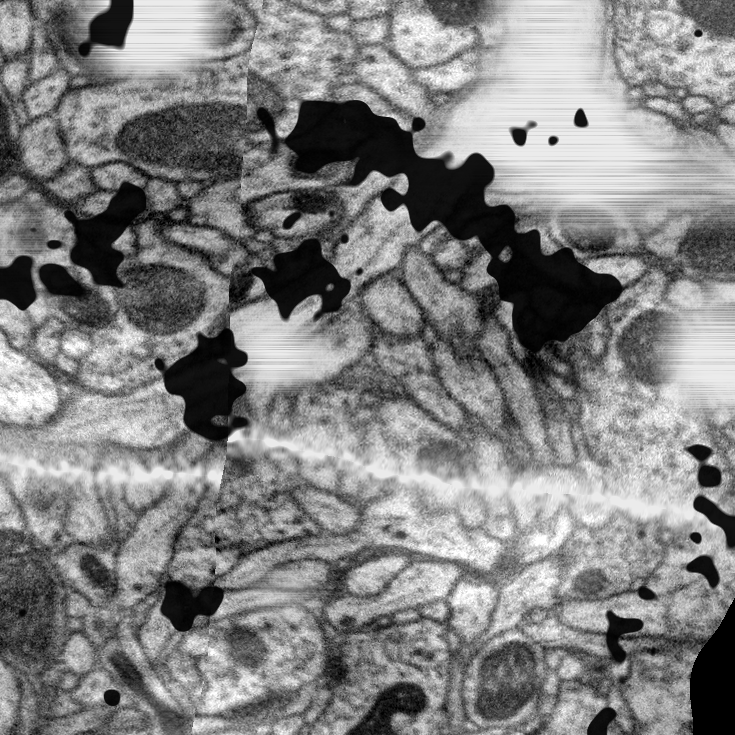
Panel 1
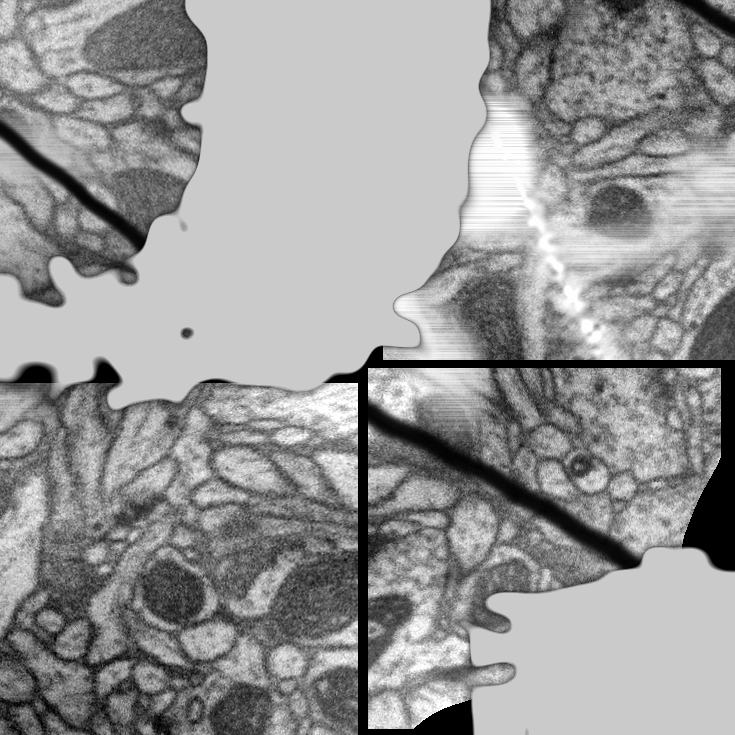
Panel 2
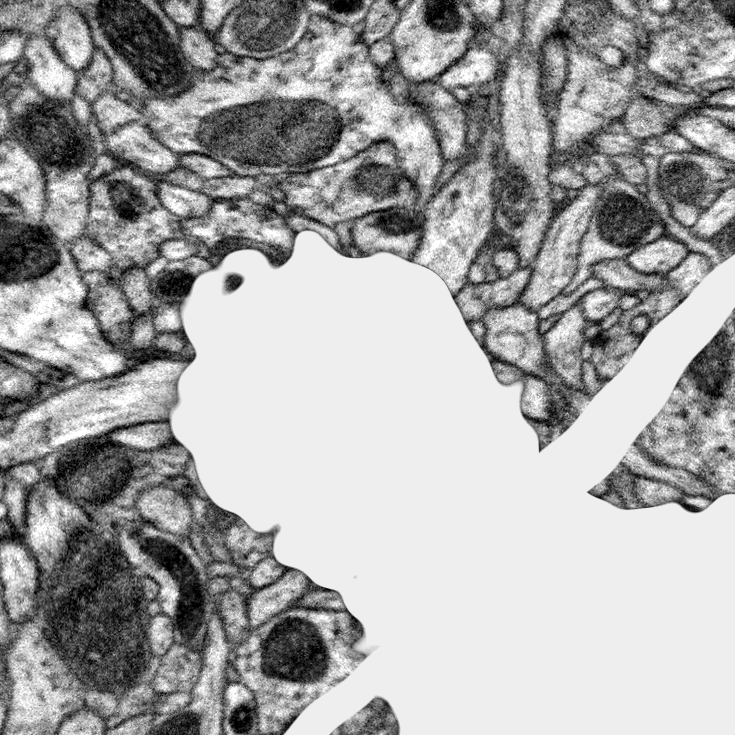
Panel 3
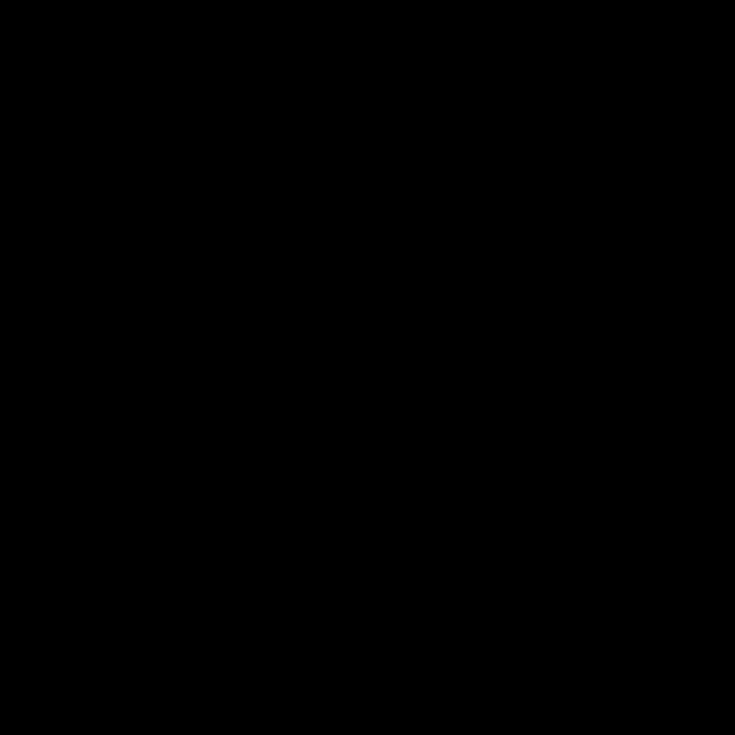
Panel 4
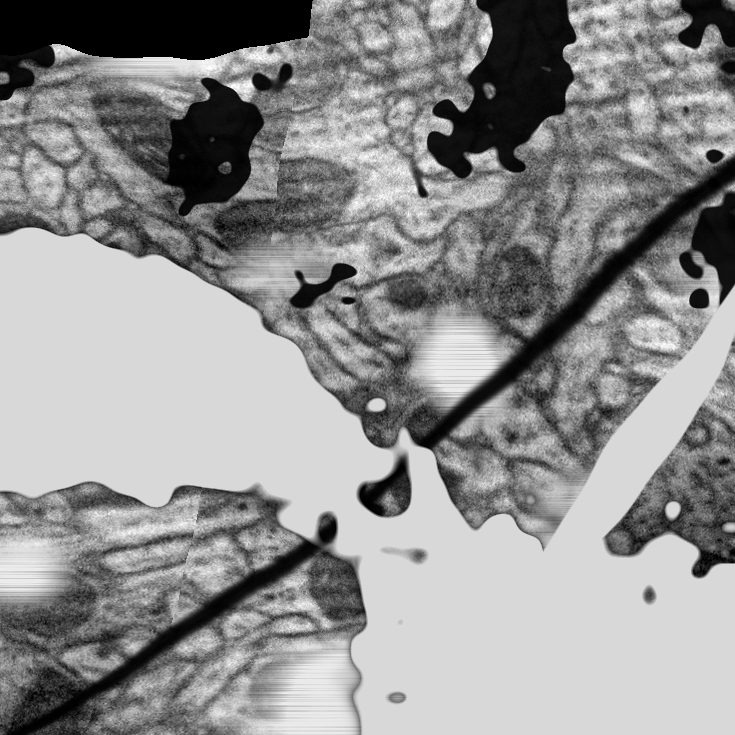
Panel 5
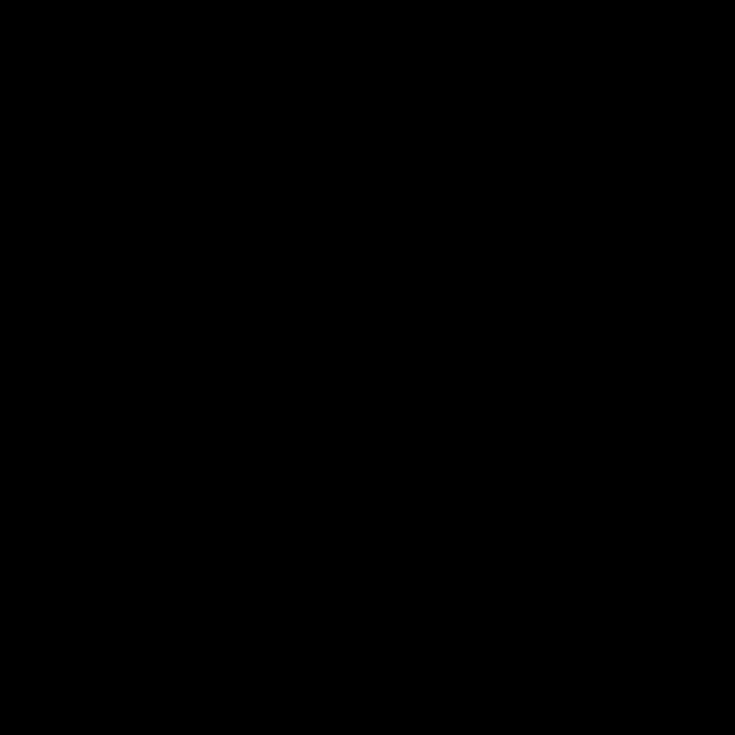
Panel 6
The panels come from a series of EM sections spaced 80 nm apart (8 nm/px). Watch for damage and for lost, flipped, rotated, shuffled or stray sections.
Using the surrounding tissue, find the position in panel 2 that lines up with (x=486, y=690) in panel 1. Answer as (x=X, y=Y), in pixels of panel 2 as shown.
(x=477, y=600)

